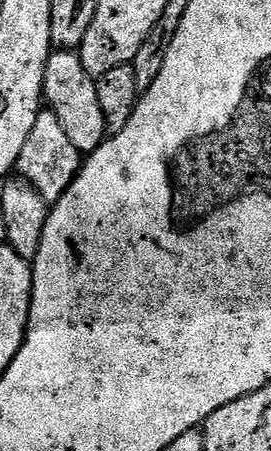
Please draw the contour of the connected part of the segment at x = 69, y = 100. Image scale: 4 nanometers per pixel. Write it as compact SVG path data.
M72 49L53 50L48 58L44 74L44 98L52 112L62 121L66 135L82 153L97 151L108 135L108 126L102 117L102 105L98 105L96 79L82 65L79 54Z

